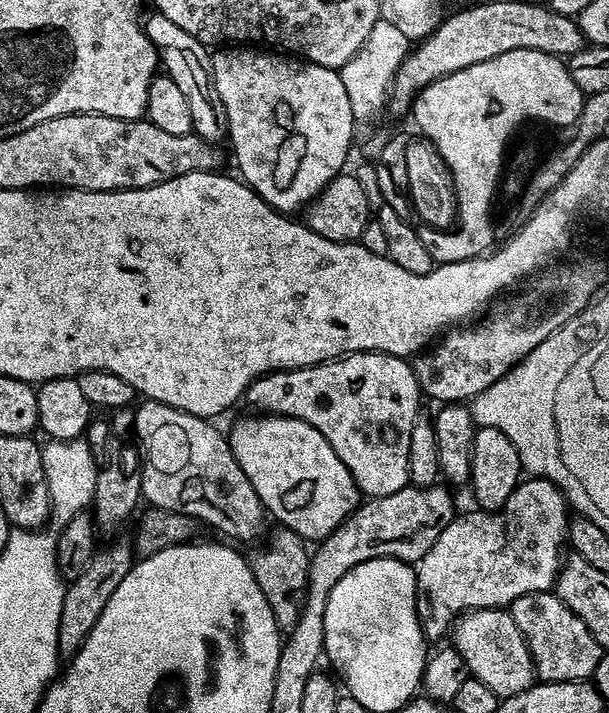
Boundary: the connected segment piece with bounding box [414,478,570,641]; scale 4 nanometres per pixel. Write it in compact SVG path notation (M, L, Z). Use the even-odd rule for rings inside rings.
M543 478L521 479L520 484L514 490L514 494L510 494L510 498L506 498L506 506L502 506L496 512L471 511L466 513L465 516L464 513L457 514L450 522L450 526L446 526L446 530L442 530L442 534L438 534L438 542L434 542L434 546L430 546L430 550L426 550L426 554L414 568L416 573L416 616L420 620L425 637L429 641L440 640L443 636L445 639L449 635L450 626L455 625L458 617L463 613L477 612L479 608L507 609L518 598L522 598L522 594L549 591L555 585L556 575L560 573L562 563L560 551L566 548L570 505L568 499L562 494L562 490L554 482Z

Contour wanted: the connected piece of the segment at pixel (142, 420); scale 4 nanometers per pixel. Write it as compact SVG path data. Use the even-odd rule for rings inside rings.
M145 399L144 405L134 412L134 436L140 439L140 448L144 451L144 468L139 469L140 490L143 499L153 508L162 510L178 510L178 514L190 514L201 525L217 528L236 540L256 540L263 537L266 509L258 498L254 486L250 486L250 478L242 474L242 466L238 466L238 458L228 445L227 435L215 428L211 419L195 416L177 408L166 406L157 400Z

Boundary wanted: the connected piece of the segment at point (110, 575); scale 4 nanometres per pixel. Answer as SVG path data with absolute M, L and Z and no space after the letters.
M108 544L101 547L92 556L90 566L78 574L76 580L71 581L64 589L64 601L62 602L62 614L58 622L58 650L61 657L71 658L86 642L90 630L94 630L94 622L106 610L106 602L114 590L118 590L118 582L126 578L126 574L132 569L134 563L134 548L128 544Z

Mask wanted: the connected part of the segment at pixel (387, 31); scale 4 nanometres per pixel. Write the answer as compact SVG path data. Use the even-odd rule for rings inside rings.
M384 19L379 20L370 30L370 38L366 40L357 54L350 58L338 71L346 94L350 97L351 112L358 122L370 120L373 116L384 112L391 93L392 80L396 76L398 66L411 51L412 42L397 27Z

